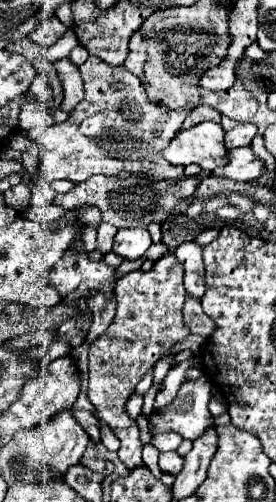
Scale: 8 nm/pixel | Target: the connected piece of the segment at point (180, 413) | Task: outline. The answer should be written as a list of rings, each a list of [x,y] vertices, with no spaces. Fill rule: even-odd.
[[[205,376],[197,380],[185,380],[173,402],[161,410],[151,412],[147,426],[153,436],[163,432],[177,432],[183,438],[197,440],[213,424],[209,400],[211,384]]]

